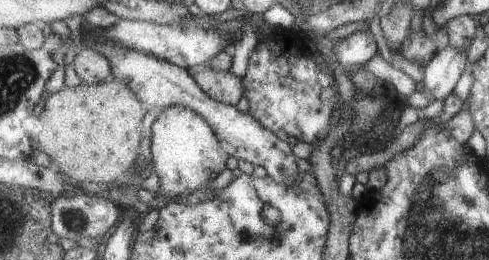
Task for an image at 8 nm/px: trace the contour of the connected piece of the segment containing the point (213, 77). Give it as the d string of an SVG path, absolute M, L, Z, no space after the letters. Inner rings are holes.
M207 65L192 72L202 90L215 101L236 106L245 93L245 78L227 71L216 71Z

